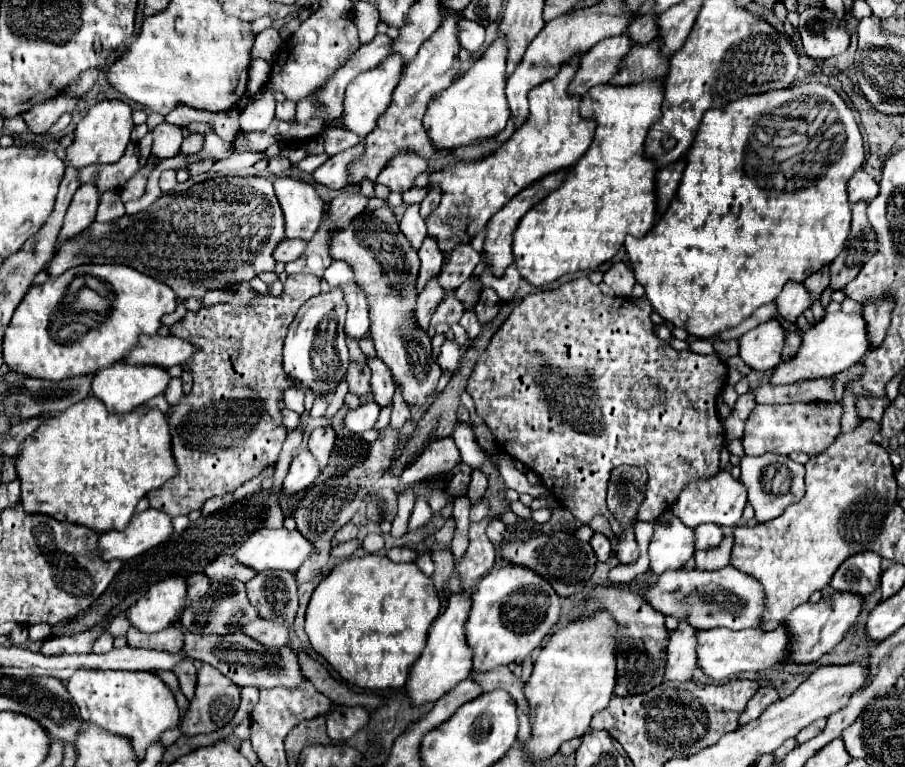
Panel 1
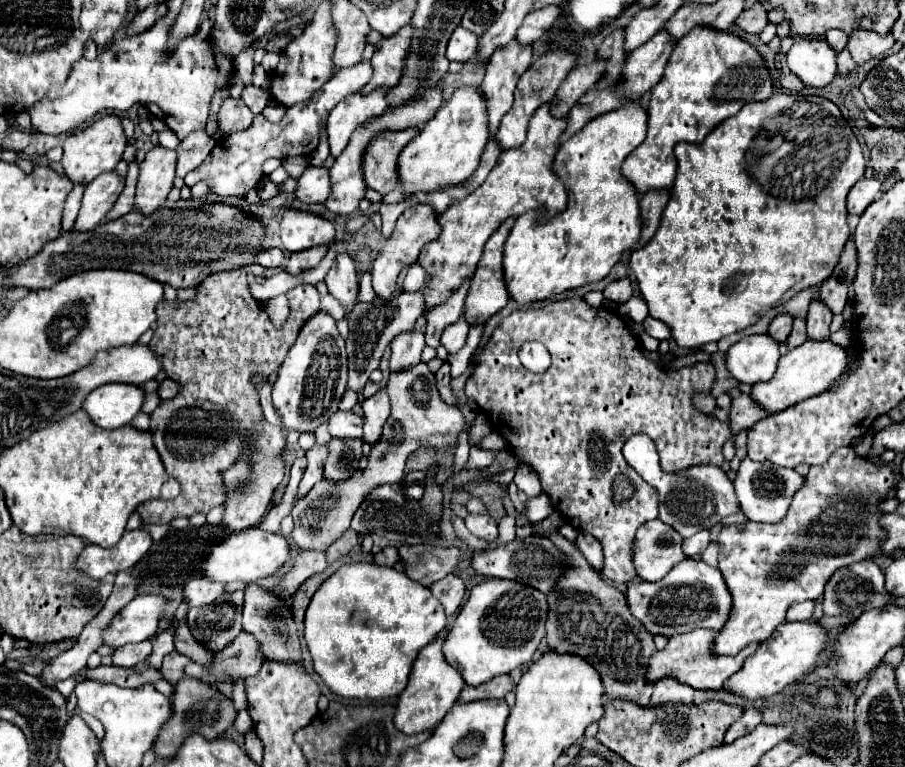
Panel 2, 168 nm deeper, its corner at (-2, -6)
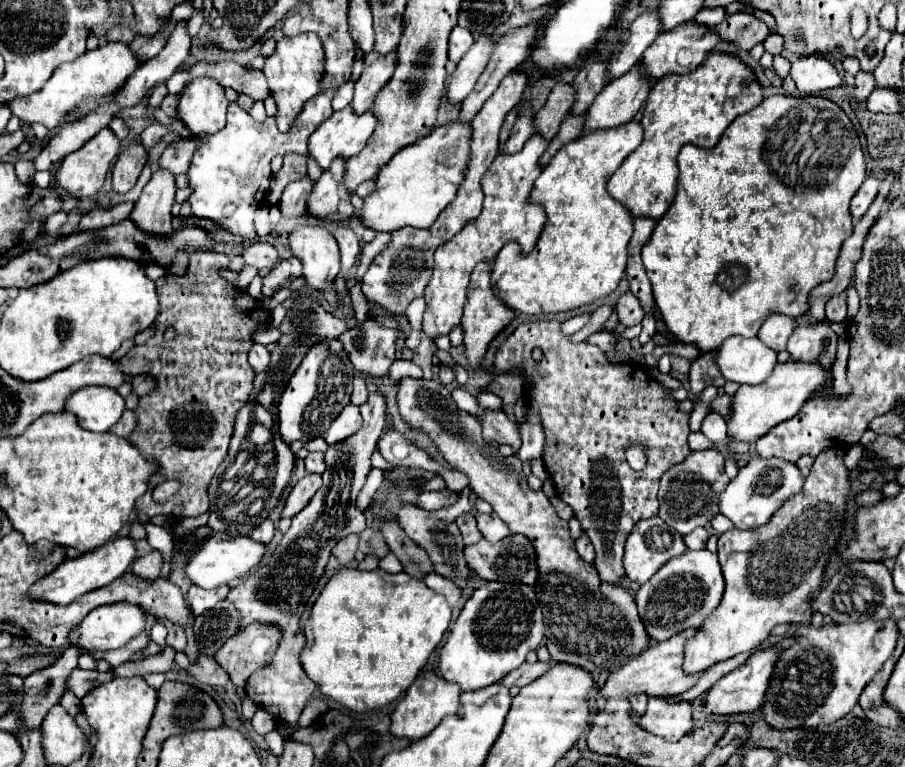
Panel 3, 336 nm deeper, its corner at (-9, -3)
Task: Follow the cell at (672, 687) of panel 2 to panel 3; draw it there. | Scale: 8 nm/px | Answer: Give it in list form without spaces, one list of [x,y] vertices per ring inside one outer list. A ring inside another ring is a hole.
[[[651,697],[639,725],[653,735],[679,741],[683,735],[687,735],[687,731],[693,729],[691,703],[669,703],[667,697]]]

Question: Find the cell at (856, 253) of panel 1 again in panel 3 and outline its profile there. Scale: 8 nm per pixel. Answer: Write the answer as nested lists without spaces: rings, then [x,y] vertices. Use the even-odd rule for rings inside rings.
[[[845,293],[835,295],[827,303],[827,319],[831,321],[843,321],[847,317],[847,305],[845,305]]]

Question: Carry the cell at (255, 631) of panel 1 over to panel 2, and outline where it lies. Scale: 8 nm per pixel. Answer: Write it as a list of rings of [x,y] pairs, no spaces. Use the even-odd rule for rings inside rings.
[[[240,632],[230,646],[216,652],[214,666],[210,668],[210,680],[238,680],[256,674],[264,664],[260,654],[262,650],[256,638]]]

